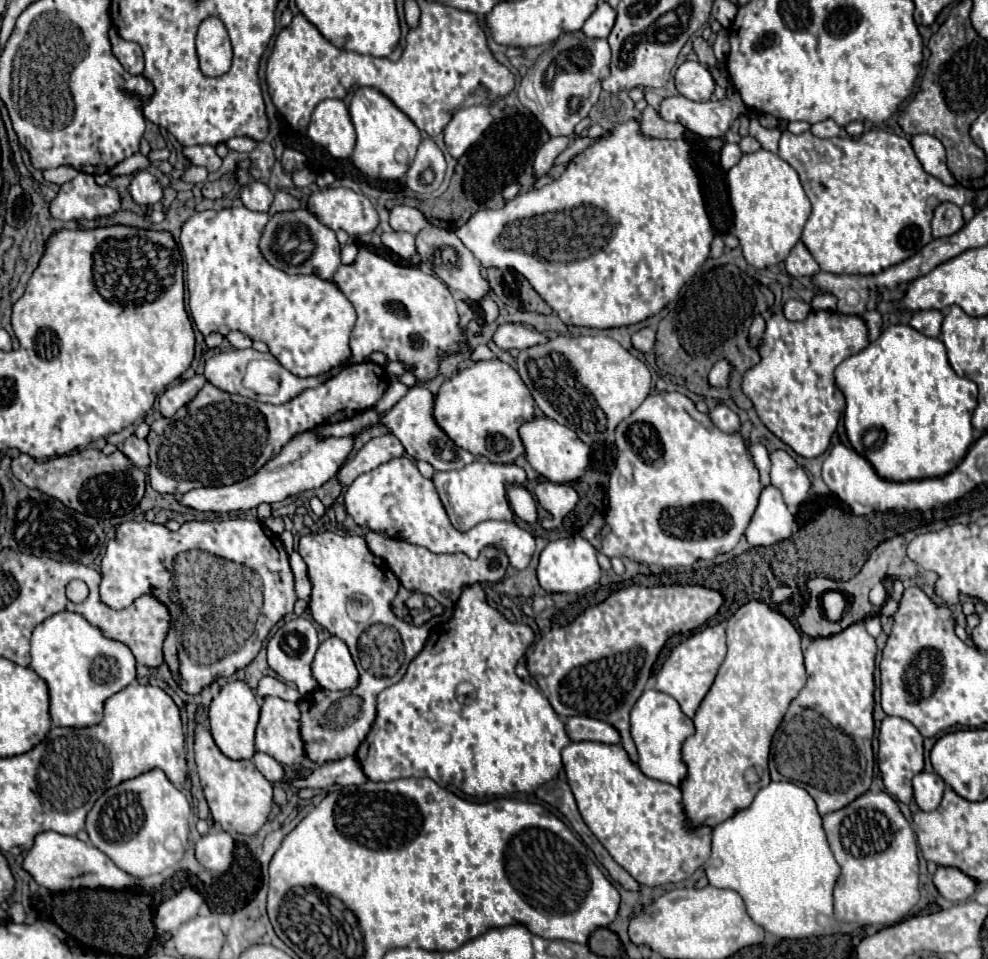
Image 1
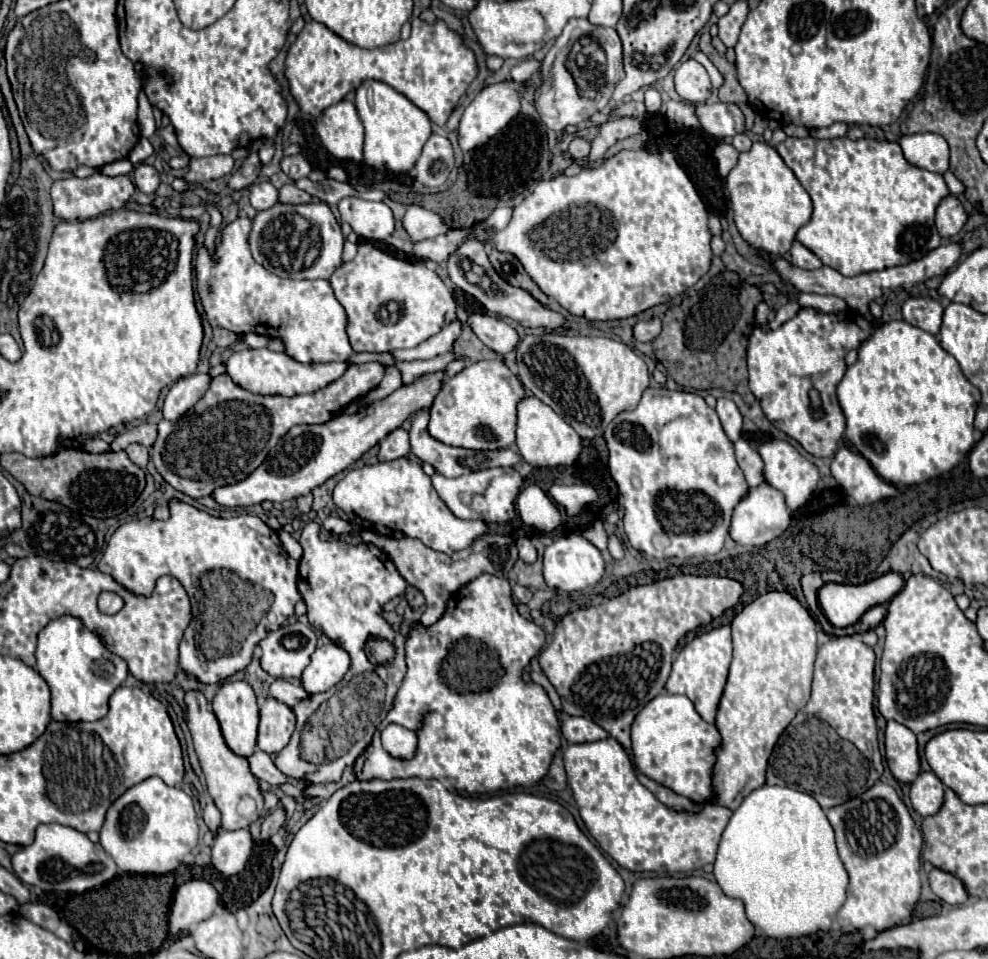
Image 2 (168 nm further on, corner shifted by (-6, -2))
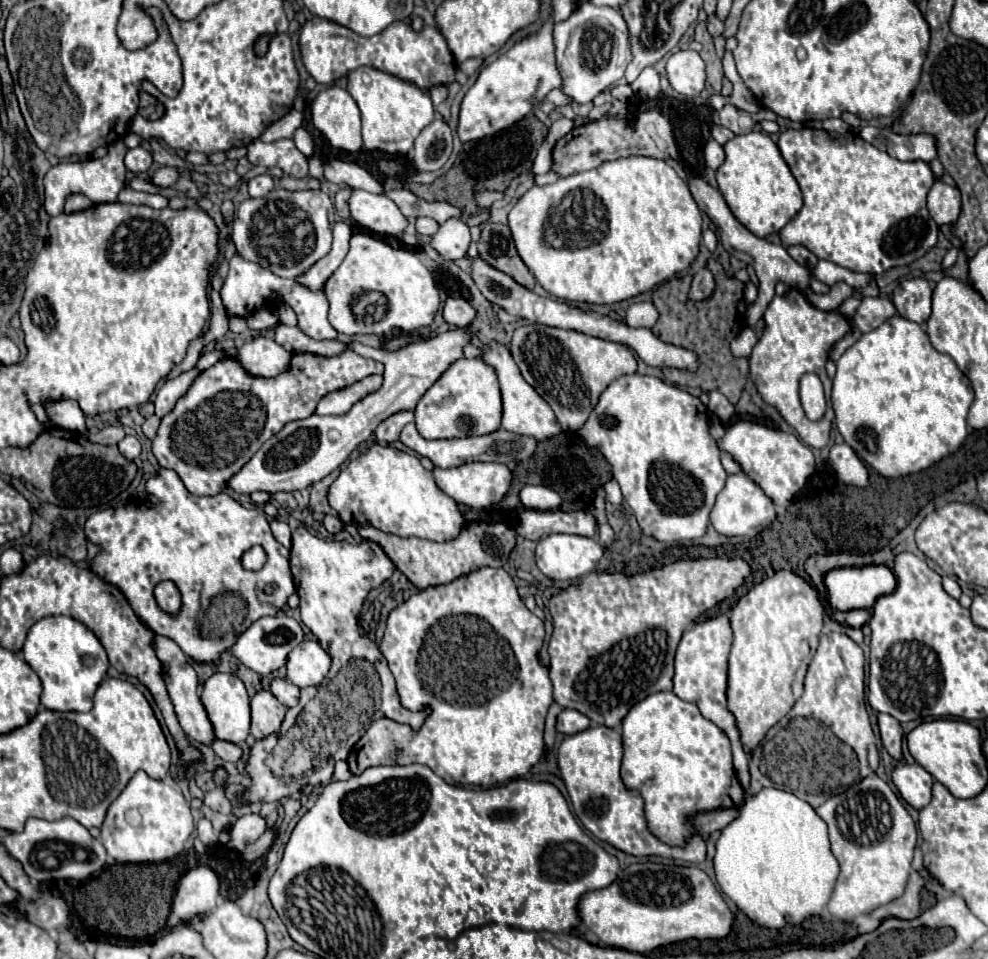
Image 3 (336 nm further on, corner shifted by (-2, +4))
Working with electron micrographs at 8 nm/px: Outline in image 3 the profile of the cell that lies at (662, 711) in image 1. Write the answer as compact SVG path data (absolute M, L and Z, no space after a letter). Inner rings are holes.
M657 692L647 696L623 718L621 780L627 790L637 790L641 794L649 832L669 846L685 846L685 842L695 834L691 818L697 812L739 808L745 800L745 790L741 788L733 768L731 742L727 734L711 720L703 718L695 704L681 700L673 692Z

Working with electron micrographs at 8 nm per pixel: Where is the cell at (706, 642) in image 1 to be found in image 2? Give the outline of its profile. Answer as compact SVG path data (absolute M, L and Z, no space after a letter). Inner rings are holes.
M721 626L721 628L715 628L711 632L705 632L705 634L697 636L693 642L689 642L677 654L677 660L673 662L673 670L669 674L665 690L669 694L683 694L683 696L687 696L693 702L697 714L705 722L713 724L715 722L717 704L719 704L725 680L727 680L727 670L729 670L730 663L731 628L729 626Z

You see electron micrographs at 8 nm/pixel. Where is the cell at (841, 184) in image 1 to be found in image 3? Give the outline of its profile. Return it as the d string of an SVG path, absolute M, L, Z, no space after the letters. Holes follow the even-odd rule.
M789 128L779 136L781 142L777 142L777 146L803 192L803 208L787 226L779 230L779 238L785 246L801 244L819 260L829 260L853 272L883 274L889 268L915 262L937 244L939 228L935 222L931 222L925 204L927 192L935 182L935 176L927 162L901 162L897 158L891 158L887 152L877 150L853 132L835 138L827 130Z

